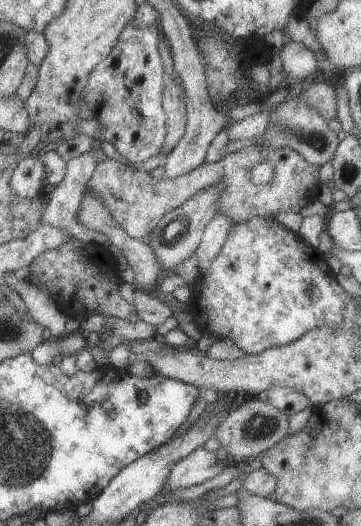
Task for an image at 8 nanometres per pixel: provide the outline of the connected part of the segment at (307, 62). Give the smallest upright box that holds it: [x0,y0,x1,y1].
[279,41,318,85]

